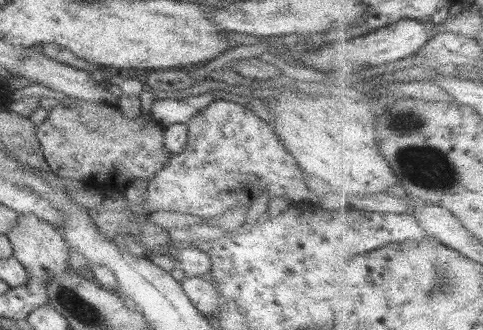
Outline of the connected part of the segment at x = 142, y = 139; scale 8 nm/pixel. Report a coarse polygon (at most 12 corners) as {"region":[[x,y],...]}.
{"region":[[63,96],[35,125],[54,176],[103,194],[152,179],[162,126]]}

